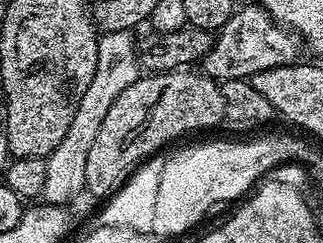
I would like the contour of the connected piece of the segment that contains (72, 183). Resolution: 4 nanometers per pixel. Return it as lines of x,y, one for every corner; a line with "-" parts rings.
123,30
122,32
104,32
99,35
100,43
98,44
98,64
94,68
94,80
90,80
90,88
86,88
86,93
78,100
78,108
74,112
74,120
70,120
70,128
66,132
66,136
62,140
62,144
58,144
58,148
54,148
54,152
48,155
46,159
46,184
44,185
44,192
42,195
45,203
54,206
63,206
71,203
71,198
76,193
81,193
84,190
84,181
86,180
86,156
90,152
90,144
94,144
94,136
98,136
98,128
102,128
102,120
106,120
106,112
110,112
110,104
114,104
114,100
118,100
118,96
126,88
130,88
130,84
134,84
137,80
142,77
142,71
140,68
140,62
136,59
136,43
137,39
134,37
133,31

